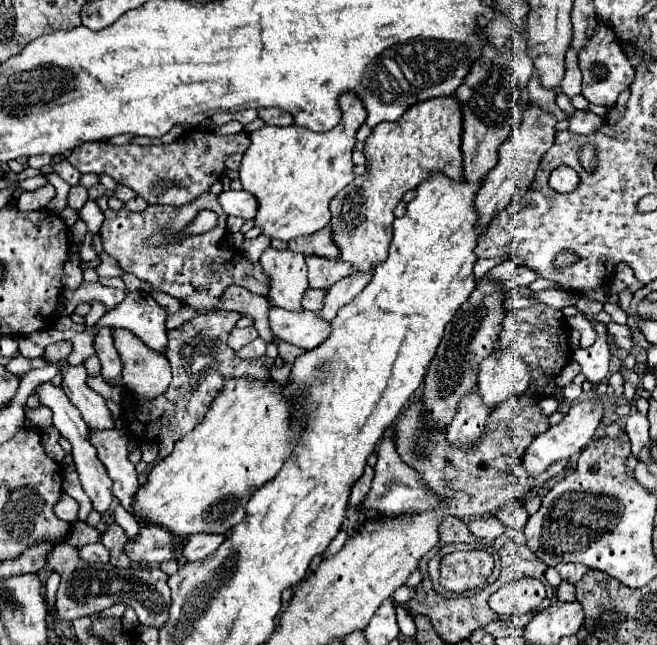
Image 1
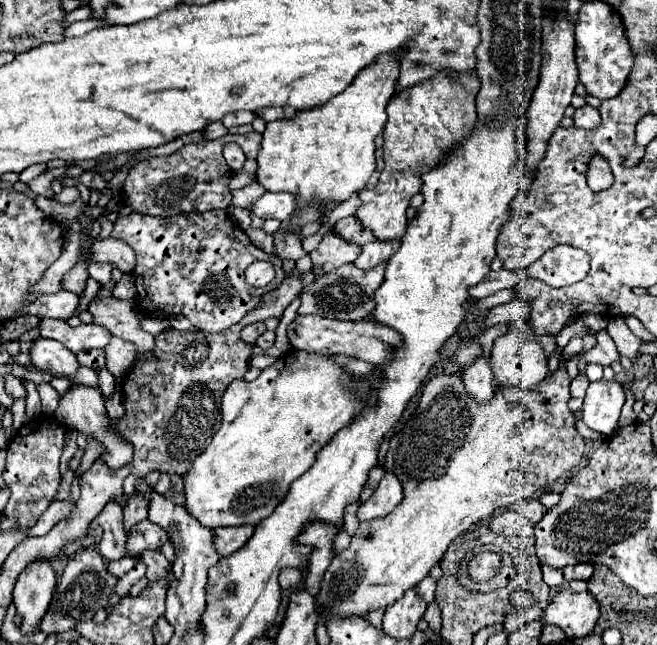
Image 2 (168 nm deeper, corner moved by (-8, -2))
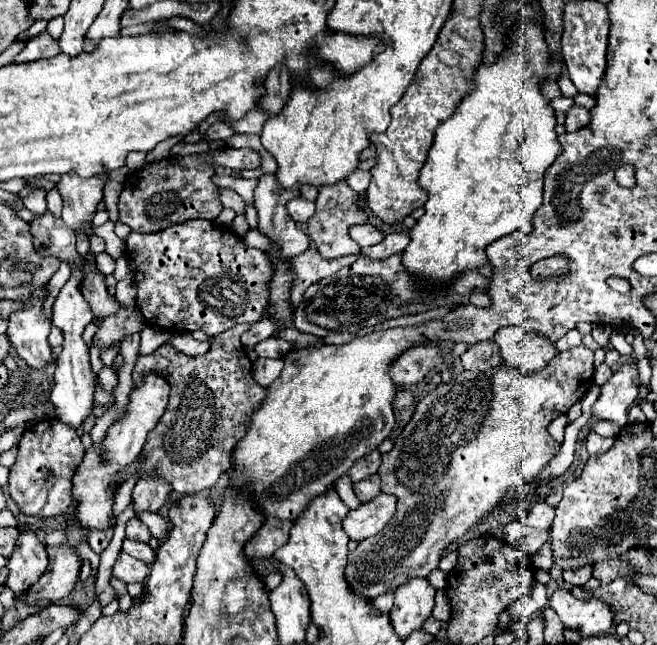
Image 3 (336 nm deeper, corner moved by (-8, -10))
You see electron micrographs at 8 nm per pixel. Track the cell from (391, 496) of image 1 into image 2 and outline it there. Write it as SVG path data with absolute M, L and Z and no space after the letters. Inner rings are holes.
M385 472L383 480L377 486L377 492L359 506L357 510L357 518L363 520L373 520L373 518L381 518L385 514L389 514L399 500L403 498L403 486L397 480L397 476L393 476L393 472Z

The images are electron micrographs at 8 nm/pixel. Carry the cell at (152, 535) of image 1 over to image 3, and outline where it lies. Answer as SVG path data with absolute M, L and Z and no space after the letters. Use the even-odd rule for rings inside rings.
M131 518L127 522L127 538L131 540L139 540L139 542L147 542L149 540L149 528L147 524L143 524L139 518Z

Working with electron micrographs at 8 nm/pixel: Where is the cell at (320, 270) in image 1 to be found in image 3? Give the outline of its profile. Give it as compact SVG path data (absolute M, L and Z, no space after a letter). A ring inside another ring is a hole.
M341 180L335 184L321 186L315 198L315 204L317 204L317 212L309 220L309 236L317 244L317 250L321 252L321 256L331 260L331 258L347 256L347 254L357 254L361 248L351 240L349 228L355 224L369 222L369 216L357 206L357 194L347 186L347 182Z

